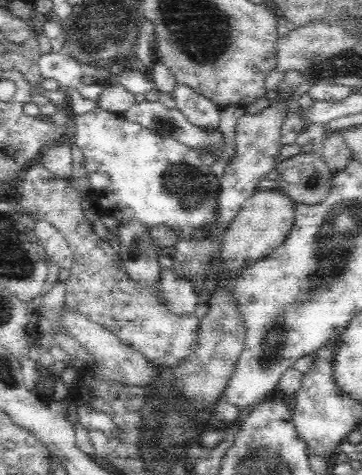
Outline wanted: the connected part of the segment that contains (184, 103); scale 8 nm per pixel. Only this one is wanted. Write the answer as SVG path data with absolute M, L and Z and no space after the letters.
M178 84L172 95L176 102L176 109L188 119L190 125L208 134L219 129L221 110L213 102L198 94L191 86Z

